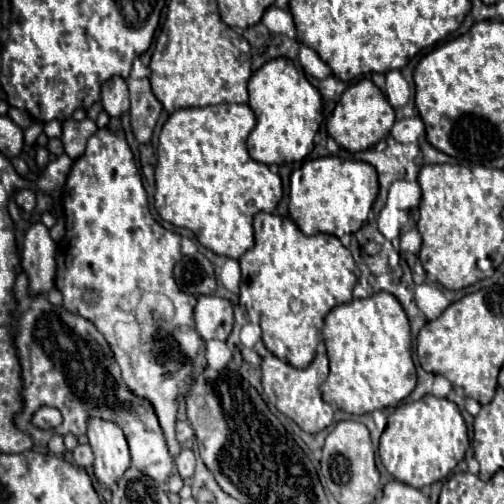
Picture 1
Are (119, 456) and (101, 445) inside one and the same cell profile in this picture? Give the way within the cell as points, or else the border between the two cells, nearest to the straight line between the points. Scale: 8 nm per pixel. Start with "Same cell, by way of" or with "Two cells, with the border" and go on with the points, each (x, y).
Same cell, by way of (112, 449)

